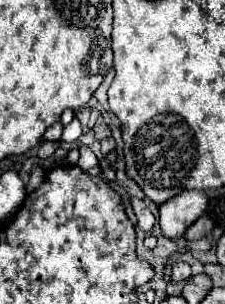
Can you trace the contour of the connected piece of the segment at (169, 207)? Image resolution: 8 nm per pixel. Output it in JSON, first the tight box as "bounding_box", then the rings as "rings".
{"bounding_box":[160,191,208,237],"rings":[[[182,191],[180,195],[168,199],[160,205],[160,229],[164,237],[182,237],[186,227],[204,215],[208,207],[206,193],[200,191]]]}

